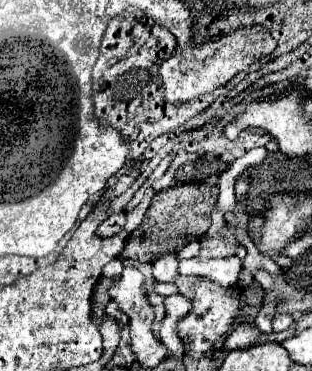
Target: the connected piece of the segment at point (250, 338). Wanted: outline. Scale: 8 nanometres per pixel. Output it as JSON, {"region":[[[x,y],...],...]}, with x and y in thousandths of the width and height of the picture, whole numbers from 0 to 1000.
{"region":[[[766,873],[721,916],[721,949],[740,949],[740,943],[772,943],[772,938],[798,938],[804,927],[817,927],[830,916],[837,895],[817,873]]]}

